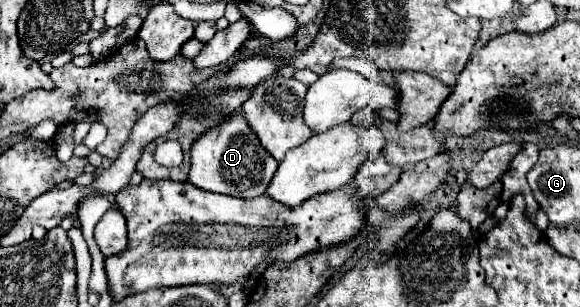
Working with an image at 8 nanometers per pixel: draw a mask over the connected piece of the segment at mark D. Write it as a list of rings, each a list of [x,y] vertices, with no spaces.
[[[233,114],[227,122],[211,128],[193,144],[189,182],[207,192],[219,192],[237,198],[257,198],[265,194],[265,188],[269,188],[277,166],[279,164],[259,144],[257,136],[247,126],[243,114]]]

